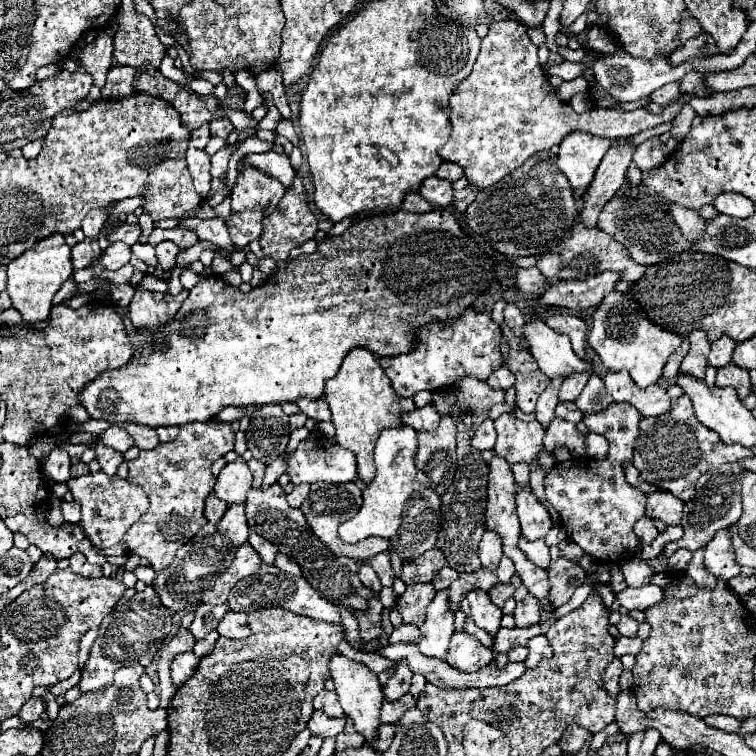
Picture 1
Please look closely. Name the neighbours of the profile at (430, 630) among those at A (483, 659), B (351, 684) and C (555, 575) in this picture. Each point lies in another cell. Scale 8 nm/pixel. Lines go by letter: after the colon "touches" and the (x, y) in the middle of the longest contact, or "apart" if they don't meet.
A: touches (448, 645)
B: apart
C: apart

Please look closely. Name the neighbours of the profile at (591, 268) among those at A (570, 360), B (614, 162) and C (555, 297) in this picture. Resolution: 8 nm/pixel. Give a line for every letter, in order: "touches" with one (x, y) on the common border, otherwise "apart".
A: apart
B: touches (587, 225)
C: touches (593, 275)

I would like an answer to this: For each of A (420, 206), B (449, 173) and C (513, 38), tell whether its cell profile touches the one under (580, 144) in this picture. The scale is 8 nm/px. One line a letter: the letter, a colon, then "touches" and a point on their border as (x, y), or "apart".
A: apart
B: apart
C: touches (585, 132)

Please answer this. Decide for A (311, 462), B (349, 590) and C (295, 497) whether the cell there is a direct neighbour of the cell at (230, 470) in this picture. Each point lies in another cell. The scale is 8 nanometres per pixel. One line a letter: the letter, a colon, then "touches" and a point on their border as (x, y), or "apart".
A: apart
B: touches (246, 495)
C: apart

